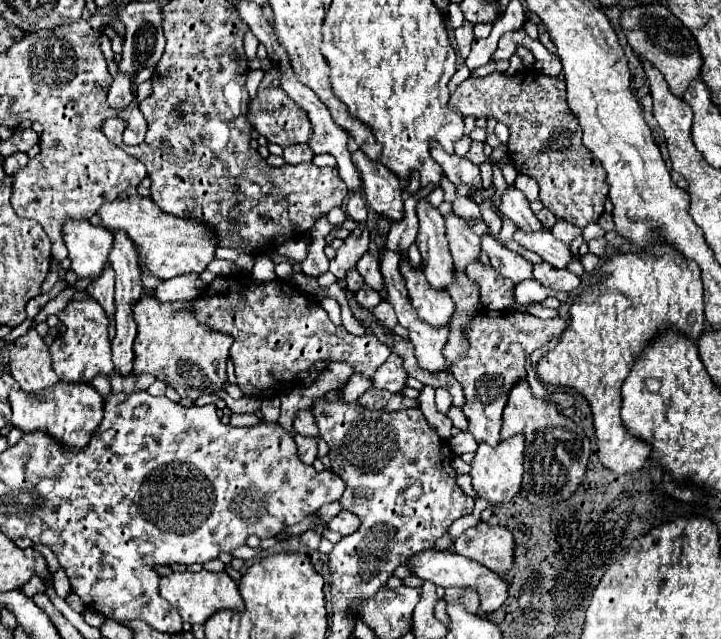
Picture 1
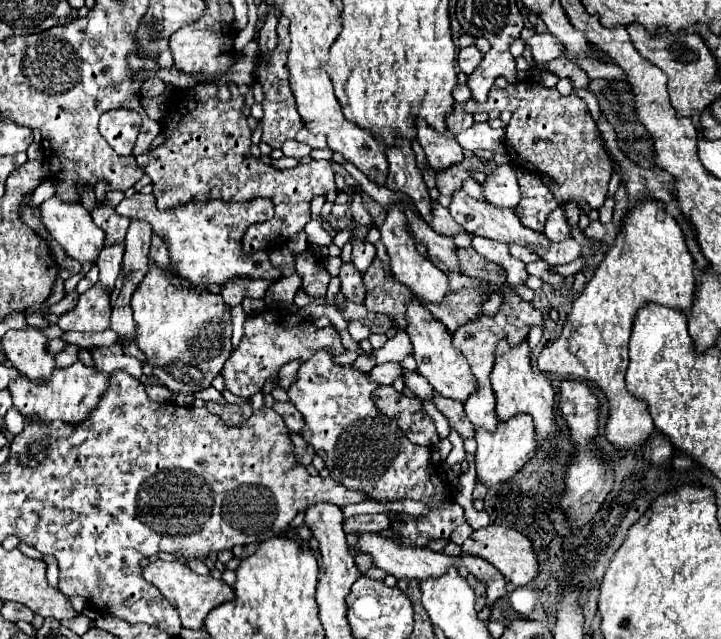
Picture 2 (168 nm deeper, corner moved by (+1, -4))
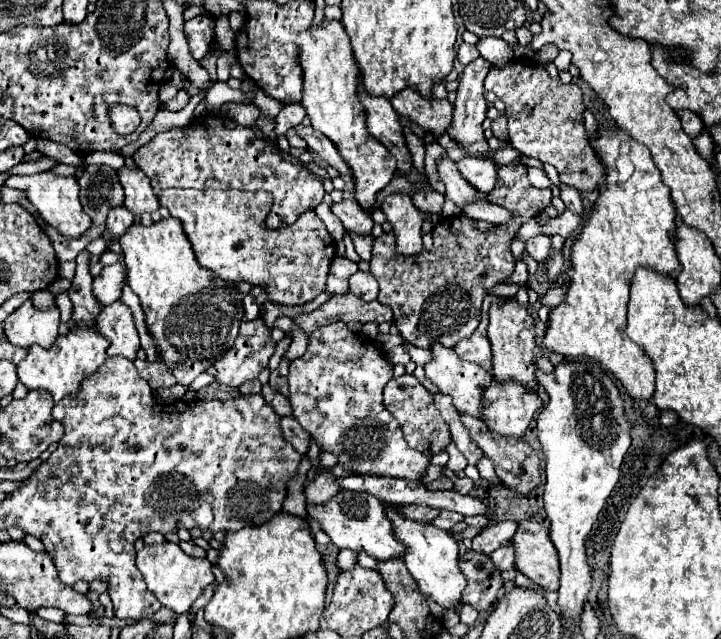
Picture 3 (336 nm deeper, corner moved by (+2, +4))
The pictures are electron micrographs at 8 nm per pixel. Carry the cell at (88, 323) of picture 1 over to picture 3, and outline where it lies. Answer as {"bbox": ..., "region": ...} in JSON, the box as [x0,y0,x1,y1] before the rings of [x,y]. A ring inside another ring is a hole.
{"bbox":[94,262,126,306],"region":[[[116,262],[112,266],[106,266],[98,278],[94,278],[94,296],[102,306],[108,306],[120,298],[122,282],[126,276],[124,264]]]}

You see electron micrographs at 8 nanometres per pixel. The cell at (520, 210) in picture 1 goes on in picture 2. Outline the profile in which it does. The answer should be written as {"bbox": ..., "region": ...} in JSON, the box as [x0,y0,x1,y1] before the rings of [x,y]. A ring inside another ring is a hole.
{"bbox":[483,164,521,208],"region":[[[503,164],[493,170],[483,182],[483,196],[487,202],[505,206],[505,208],[515,208],[517,200],[521,200],[521,192],[515,180],[517,168],[513,164]]]}

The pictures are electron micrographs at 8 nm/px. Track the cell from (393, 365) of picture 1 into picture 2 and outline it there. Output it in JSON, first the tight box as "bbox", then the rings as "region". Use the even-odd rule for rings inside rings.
{"bbox":[403,372,435,402],"region":[[[403,372],[403,380],[405,380],[405,384],[407,384],[407,388],[417,396],[417,398],[421,398],[421,400],[429,400],[429,402],[433,402],[433,396],[435,396],[435,392],[433,392],[433,388],[431,388],[431,384],[421,376],[421,374],[415,374],[415,372]]]}

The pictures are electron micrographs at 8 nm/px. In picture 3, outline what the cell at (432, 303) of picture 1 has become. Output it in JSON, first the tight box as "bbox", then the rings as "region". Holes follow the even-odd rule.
{"bbox":[382,194,424,256],"region":[[[392,194],[384,200],[382,212],[392,226],[396,236],[396,252],[404,256],[414,256],[424,250],[420,226],[424,222],[424,212],[418,212],[412,198],[406,194]]]}

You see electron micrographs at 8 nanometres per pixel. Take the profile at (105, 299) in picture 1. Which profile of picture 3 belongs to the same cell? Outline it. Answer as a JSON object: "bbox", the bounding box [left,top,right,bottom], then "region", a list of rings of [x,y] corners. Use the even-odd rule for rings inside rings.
{"bbox":[104,206,134,248],"region":[[[122,206],[122,208],[112,208],[106,220],[106,232],[104,232],[104,240],[106,246],[110,248],[110,244],[114,240],[120,240],[120,236],[134,224],[134,216]]]}

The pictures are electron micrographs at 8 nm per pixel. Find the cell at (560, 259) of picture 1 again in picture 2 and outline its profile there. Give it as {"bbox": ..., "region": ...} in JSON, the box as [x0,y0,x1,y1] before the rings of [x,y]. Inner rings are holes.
{"bbox":[449,190,549,250],"region":[[[459,190],[459,192],[453,194],[449,210],[451,210],[453,218],[455,218],[467,232],[473,232],[473,234],[479,234],[479,236],[485,236],[485,238],[491,238],[491,240],[501,240],[501,242],[505,242],[505,244],[521,244],[521,246],[525,246],[525,248],[529,248],[529,250],[549,246],[547,236],[541,234],[541,232],[523,228],[511,208],[499,208],[499,206],[493,206],[493,204],[489,204],[489,202],[475,200],[475,198],[467,196],[463,190]]]}

